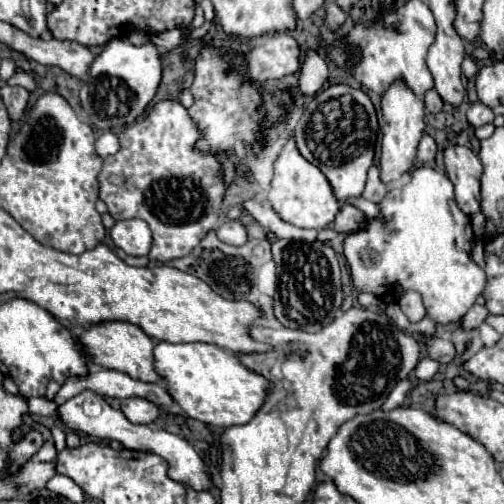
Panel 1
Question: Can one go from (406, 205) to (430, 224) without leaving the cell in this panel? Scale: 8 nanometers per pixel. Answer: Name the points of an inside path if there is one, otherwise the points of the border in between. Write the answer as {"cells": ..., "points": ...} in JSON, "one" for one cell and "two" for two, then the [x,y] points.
{"cells":"one","points":[[415,220]]}

